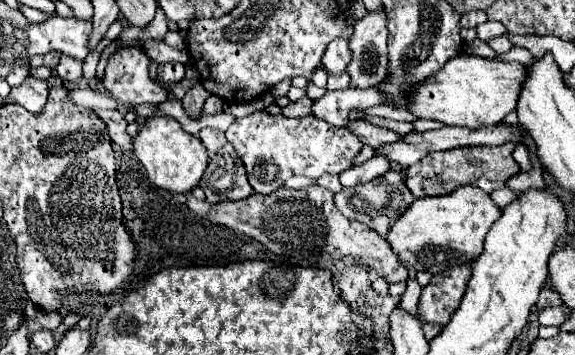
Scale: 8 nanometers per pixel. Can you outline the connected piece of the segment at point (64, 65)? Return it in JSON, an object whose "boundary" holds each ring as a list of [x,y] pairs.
{"boundary":[[[61,56],[61,62],[57,66],[57,74],[63,78],[63,80],[69,80],[69,82],[77,82],[83,74],[81,74],[81,66],[83,62],[75,60],[75,58],[69,58],[69,56]]]}

